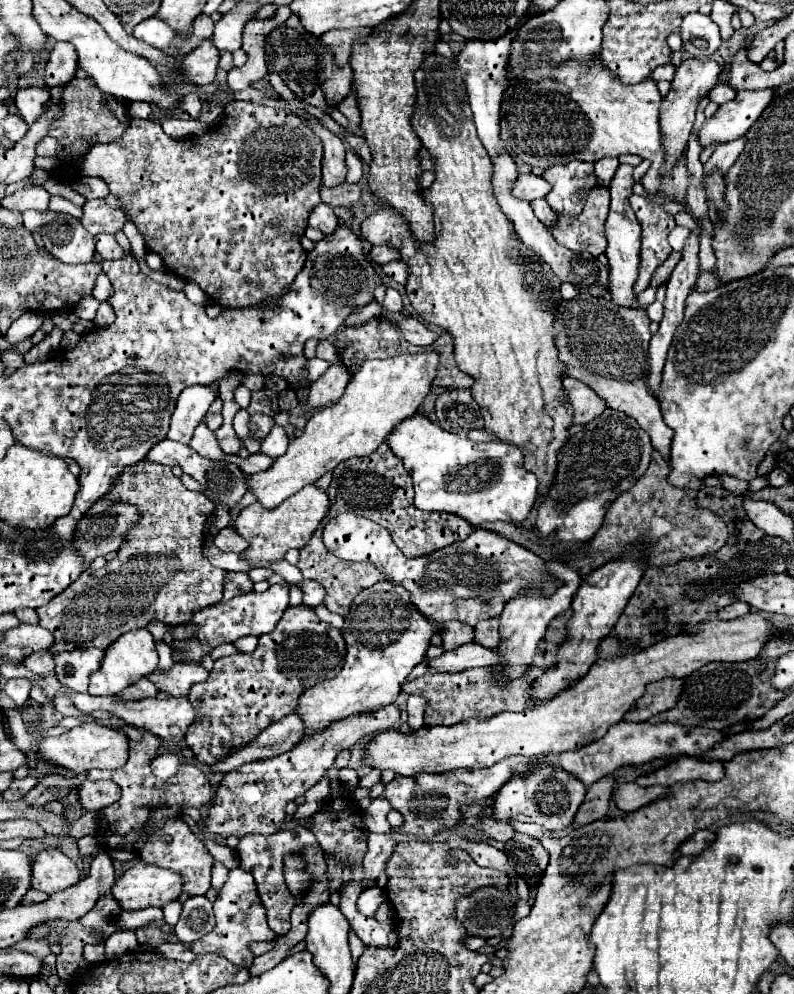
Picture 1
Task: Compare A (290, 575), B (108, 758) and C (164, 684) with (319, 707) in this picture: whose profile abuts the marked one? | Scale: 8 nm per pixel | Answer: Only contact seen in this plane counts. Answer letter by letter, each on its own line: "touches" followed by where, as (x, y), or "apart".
A: apart
B: apart
C: apart

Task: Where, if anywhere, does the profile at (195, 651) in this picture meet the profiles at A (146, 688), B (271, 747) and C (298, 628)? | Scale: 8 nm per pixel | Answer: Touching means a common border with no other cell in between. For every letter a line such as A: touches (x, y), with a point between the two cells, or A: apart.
A: apart
B: apart
C: touches (275, 624)

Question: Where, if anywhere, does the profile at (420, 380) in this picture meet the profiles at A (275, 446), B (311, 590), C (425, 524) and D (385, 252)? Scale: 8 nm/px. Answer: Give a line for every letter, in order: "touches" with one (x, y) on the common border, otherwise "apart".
A: touches (284, 453)
B: apart
C: touches (359, 456)
D: apart

